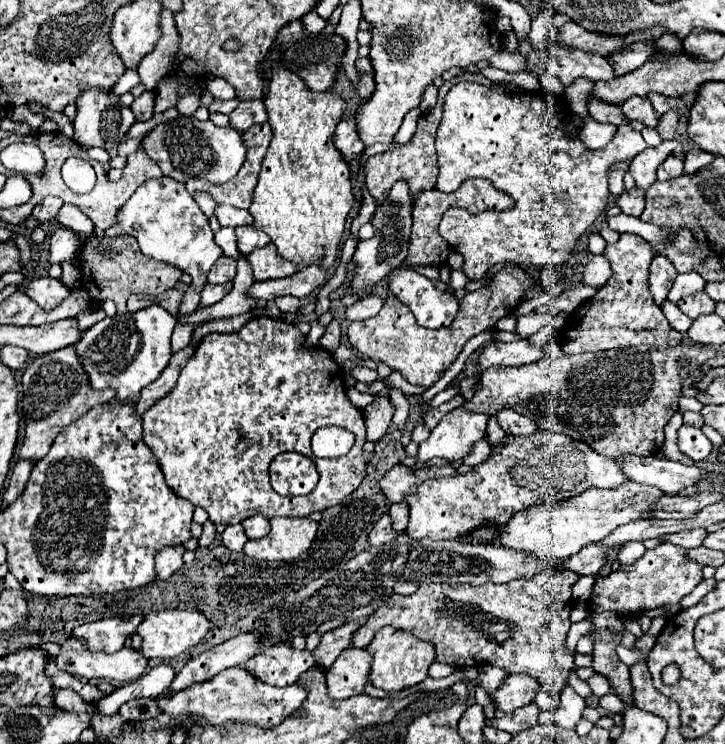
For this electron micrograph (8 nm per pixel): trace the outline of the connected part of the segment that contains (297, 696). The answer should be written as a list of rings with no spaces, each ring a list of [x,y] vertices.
[[[227,668],[219,672],[213,680],[189,686],[187,690],[181,690],[173,694],[171,698],[161,698],[161,700],[157,698],[157,704],[163,710],[163,714],[157,716],[155,720],[137,722],[137,726],[139,728],[167,728],[171,722],[183,722],[183,718],[189,716],[191,722],[205,718],[211,724],[225,724],[225,722],[243,724],[245,722],[245,724],[255,724],[259,728],[273,728],[281,724],[291,712],[295,712],[305,702],[305,698],[307,698],[307,690],[301,684],[275,688],[275,686],[255,680],[243,668]]]

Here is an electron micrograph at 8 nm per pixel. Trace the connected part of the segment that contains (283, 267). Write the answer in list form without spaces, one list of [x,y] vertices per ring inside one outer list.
[[[267,244],[263,248],[253,250],[251,254],[247,254],[247,262],[251,264],[253,270],[253,278],[259,280],[273,280],[273,278],[285,278],[291,276],[299,270],[299,264],[287,262],[283,260],[277,252],[275,246]]]

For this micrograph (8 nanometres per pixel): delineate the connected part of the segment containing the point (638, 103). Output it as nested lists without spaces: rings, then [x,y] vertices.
[[[631,96],[631,100],[625,100],[621,104],[621,110],[625,114],[625,118],[629,120],[641,120],[645,126],[653,126],[657,128],[661,114],[657,114],[651,106],[651,102],[647,98],[641,96]]]

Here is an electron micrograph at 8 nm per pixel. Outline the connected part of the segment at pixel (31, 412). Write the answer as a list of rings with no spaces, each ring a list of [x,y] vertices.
[[[63,348],[51,354],[37,356],[23,372],[21,378],[23,384],[23,414],[25,414],[25,440],[19,452],[19,458],[29,458],[37,462],[45,456],[45,452],[51,448],[55,436],[81,418],[85,412],[89,412],[93,406],[109,402],[115,398],[115,392],[99,390],[95,392],[87,380],[87,372],[83,370],[83,364],[79,356],[75,354],[75,348]]]

